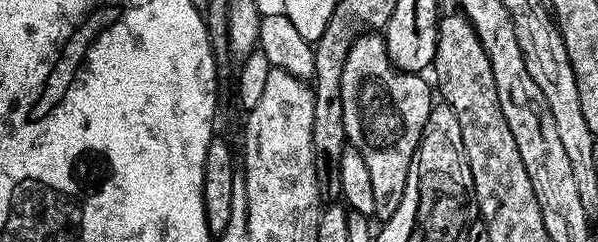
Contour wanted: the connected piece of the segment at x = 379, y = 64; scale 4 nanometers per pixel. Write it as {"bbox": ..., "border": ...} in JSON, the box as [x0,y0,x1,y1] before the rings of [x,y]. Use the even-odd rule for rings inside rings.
{"bbox":[340,33,432,221],"border":[[[363,33],[348,49],[340,79],[343,98],[344,133],[349,146],[364,157],[372,177],[372,193],[376,197],[374,215],[385,221],[400,209],[408,181],[410,163],[418,153],[418,142],[430,116],[432,87],[418,73],[400,71],[386,52],[381,34]]]}

